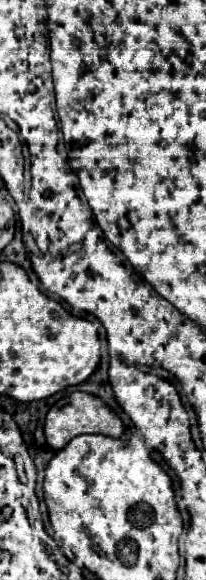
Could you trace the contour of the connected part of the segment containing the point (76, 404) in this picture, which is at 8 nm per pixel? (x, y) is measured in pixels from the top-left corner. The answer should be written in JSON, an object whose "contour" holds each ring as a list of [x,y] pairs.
{"contour":[[[73,392],[69,396],[63,396],[49,412],[45,418],[45,438],[47,444],[53,450],[61,450],[71,438],[79,434],[103,434],[111,438],[119,438],[123,434],[123,422],[119,416],[97,396],[91,396],[87,392]]]}

